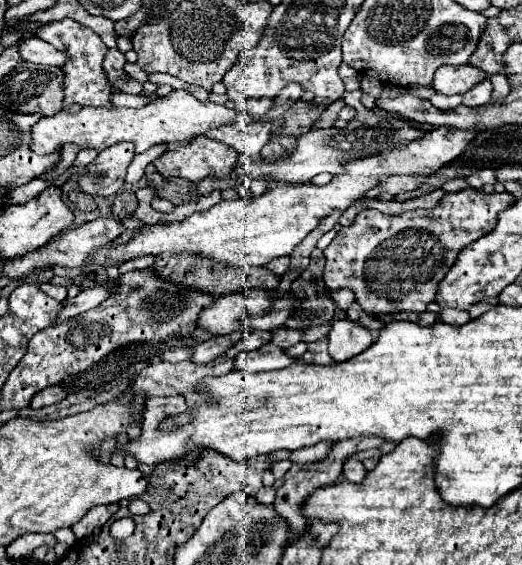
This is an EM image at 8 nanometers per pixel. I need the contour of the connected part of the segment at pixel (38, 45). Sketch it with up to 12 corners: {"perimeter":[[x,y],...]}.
{"perimeter":[[28,37],[20,57],[38,65],[62,65],[66,55],[54,45]]}

